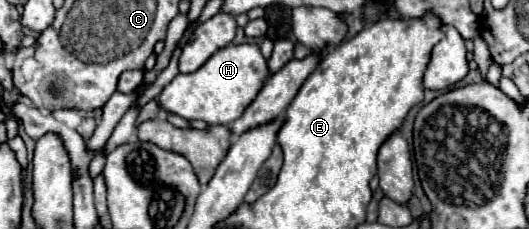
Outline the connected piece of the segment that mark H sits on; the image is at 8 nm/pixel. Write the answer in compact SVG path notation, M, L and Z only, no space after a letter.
M226 45L218 49L200 69L194 73L178 73L158 95L158 107L184 117L184 119L202 119L208 125L230 125L242 111L254 101L268 77L266 59L262 57L258 45Z

